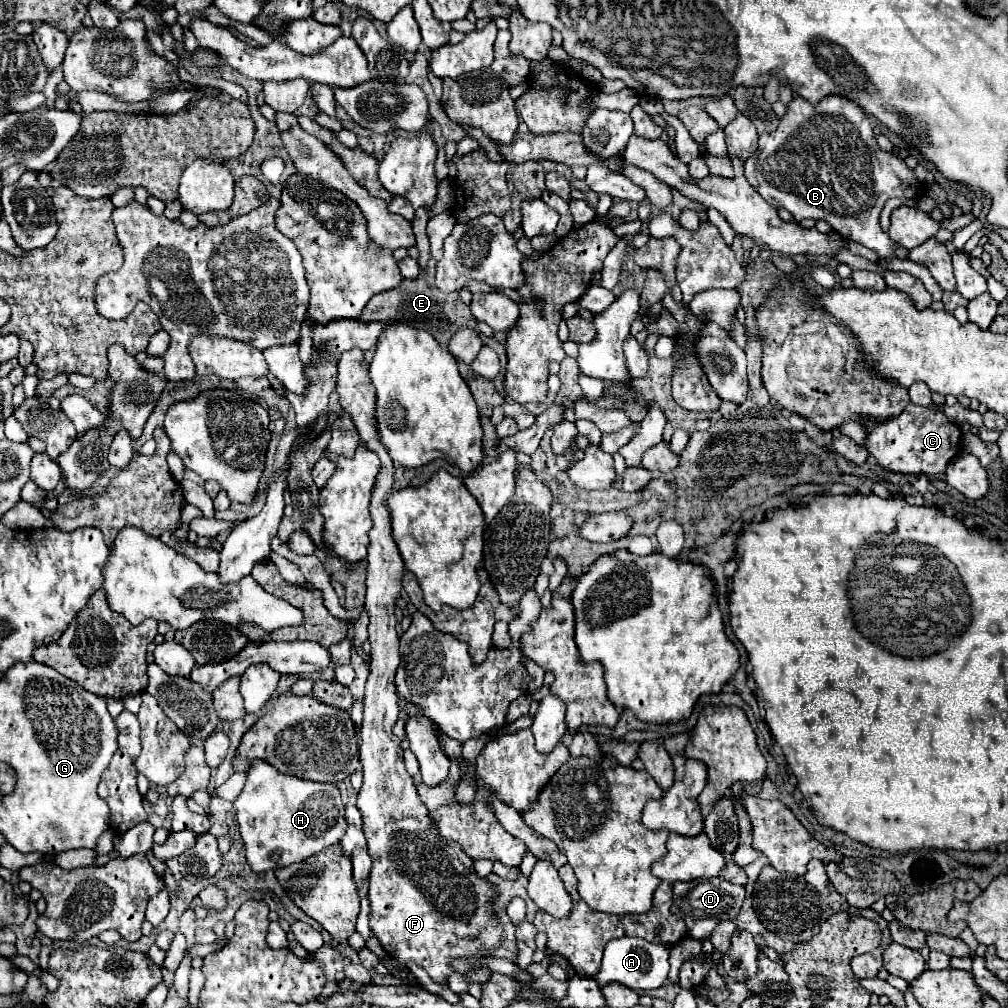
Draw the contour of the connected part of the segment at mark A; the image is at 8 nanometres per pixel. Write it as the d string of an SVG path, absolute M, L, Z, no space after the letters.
M619 937L605 945L603 965L599 973L595 975L595 981L599 987L605 987L605 983L621 983L625 987L633 987L637 993L647 993L657 987L661 987L667 981L669 973L669 947L649 943L639 937Z

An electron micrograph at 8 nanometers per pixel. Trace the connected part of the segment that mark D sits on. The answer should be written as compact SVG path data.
M713 877L713 879L695 879L695 881L687 881L687 883L675 883L673 885L673 905L671 911L673 915L677 915L679 919L683 919L687 923L689 935L695 939L707 939L711 935L711 931L725 919L733 919L737 917L741 903L745 899L745 887L733 885L721 877Z

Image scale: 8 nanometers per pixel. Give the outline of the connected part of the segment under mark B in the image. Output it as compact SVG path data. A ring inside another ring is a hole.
M827 95L819 105L793 97L777 131L761 135L759 157L761 161L757 155L747 159L745 175L775 209L787 209L795 221L827 221L843 239L861 243L879 257L907 259L909 251L897 247L879 227L879 213L887 199L919 197L921 183L899 155L879 149L871 121L857 103L839 95ZM859 185L867 193L857 193Z

